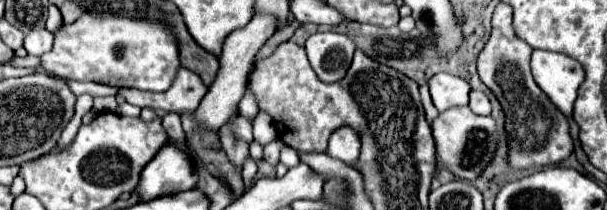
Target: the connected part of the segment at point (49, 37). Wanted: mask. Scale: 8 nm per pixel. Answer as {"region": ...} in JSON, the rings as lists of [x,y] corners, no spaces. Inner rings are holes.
{"region":[[[36,29],[36,31],[30,31],[24,39],[24,49],[30,53],[30,55],[42,55],[46,51],[52,49],[52,41],[54,41],[54,35],[48,33],[46,29]]]}

